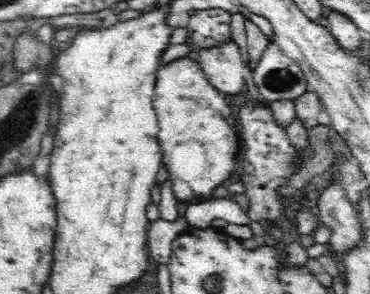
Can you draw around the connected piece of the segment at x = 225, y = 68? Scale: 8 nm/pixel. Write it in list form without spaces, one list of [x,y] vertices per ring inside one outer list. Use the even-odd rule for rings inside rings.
[[[234,41],[212,49],[194,53],[208,82],[222,94],[238,94],[244,88],[245,78],[252,76],[252,70],[242,58],[242,50]]]

